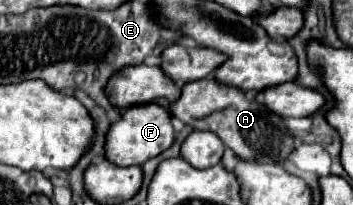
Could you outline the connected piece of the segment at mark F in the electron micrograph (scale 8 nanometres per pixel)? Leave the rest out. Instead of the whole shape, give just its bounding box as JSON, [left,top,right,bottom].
[107,104,175,166]

